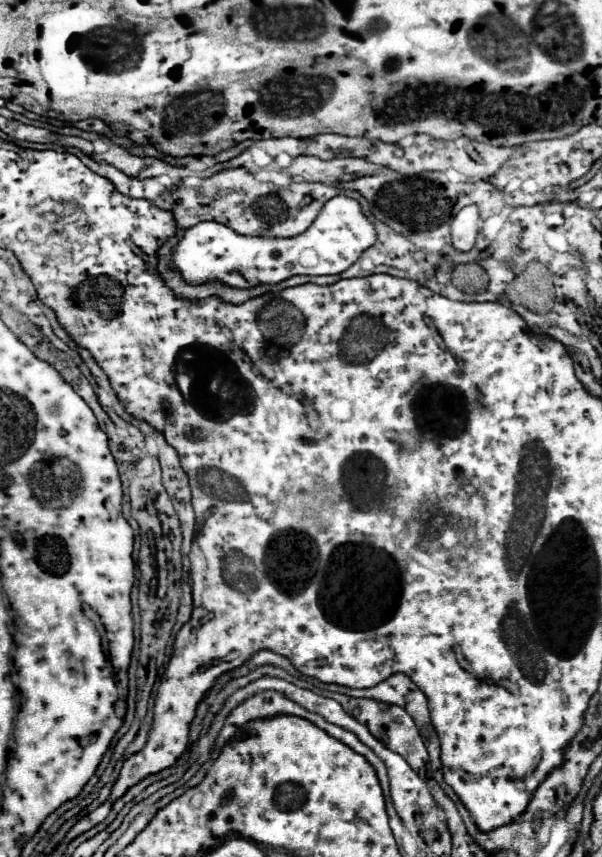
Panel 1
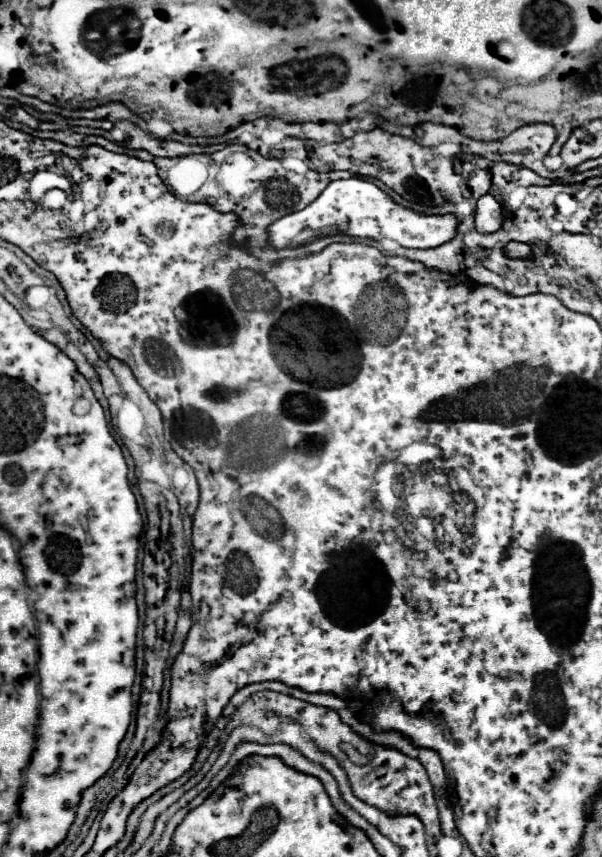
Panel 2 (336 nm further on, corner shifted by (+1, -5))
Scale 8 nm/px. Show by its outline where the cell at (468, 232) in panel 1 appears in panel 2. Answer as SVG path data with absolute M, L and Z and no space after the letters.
M481 196L477 200L477 210L475 210L475 228L477 232L491 234L497 232L503 224L503 208L493 196Z

